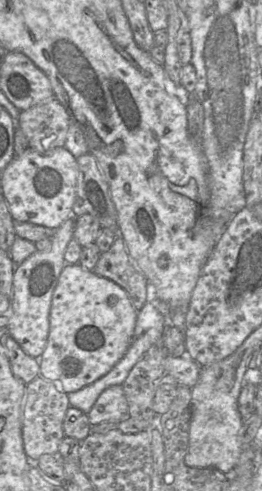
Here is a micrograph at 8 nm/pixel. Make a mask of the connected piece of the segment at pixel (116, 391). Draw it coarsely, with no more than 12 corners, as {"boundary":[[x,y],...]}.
{"boundary":[[122,385],[106,388],[87,415],[91,425],[130,417]]}

